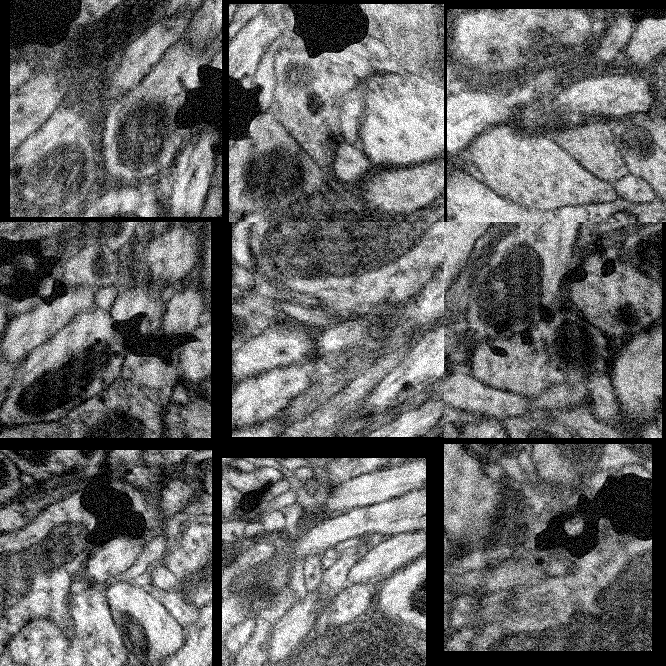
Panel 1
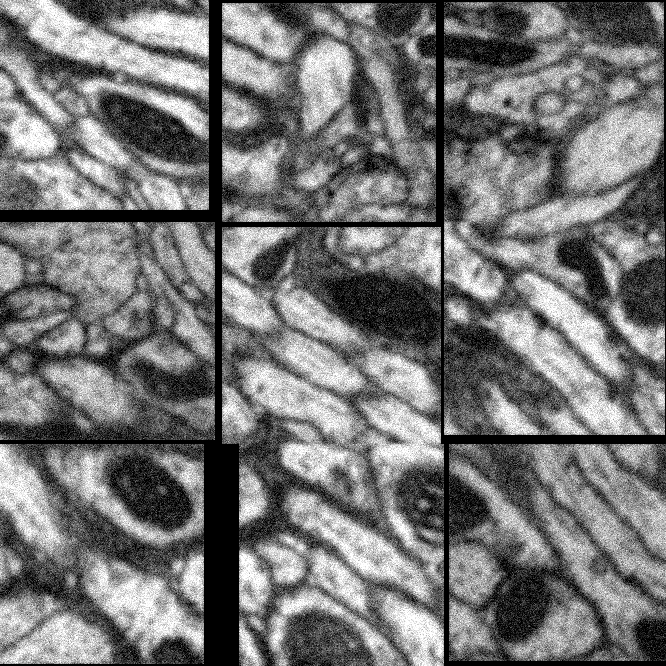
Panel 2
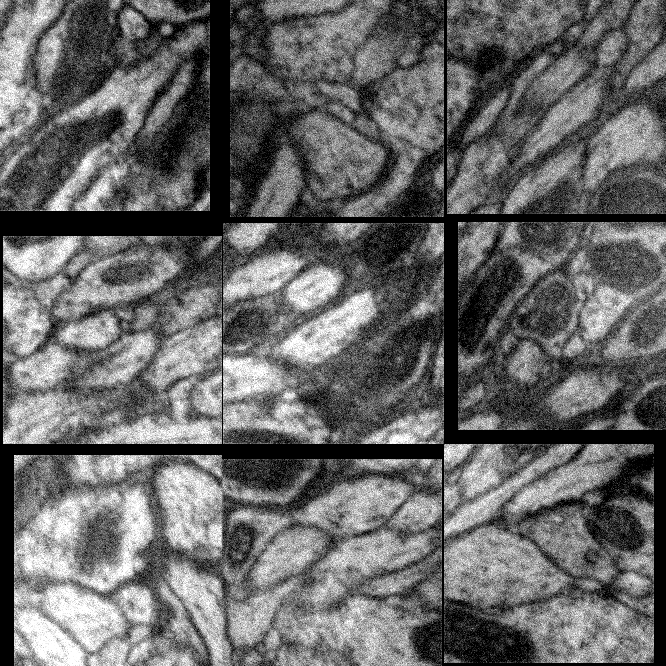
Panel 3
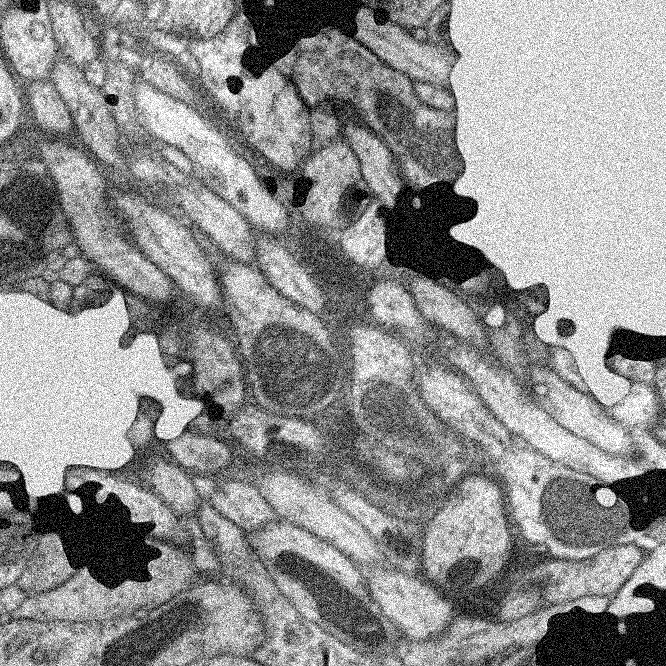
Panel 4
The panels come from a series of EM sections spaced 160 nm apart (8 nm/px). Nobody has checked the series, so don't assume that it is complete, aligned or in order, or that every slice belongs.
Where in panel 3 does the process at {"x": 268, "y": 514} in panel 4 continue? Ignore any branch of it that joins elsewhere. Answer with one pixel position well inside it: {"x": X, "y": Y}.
{"x": 421, "y": 511}

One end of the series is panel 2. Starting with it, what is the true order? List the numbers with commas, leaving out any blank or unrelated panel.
2, 1, 4, 3

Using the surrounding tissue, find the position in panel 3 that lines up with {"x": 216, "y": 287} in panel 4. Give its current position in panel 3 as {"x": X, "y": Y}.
{"x": 483, "y": 261}

